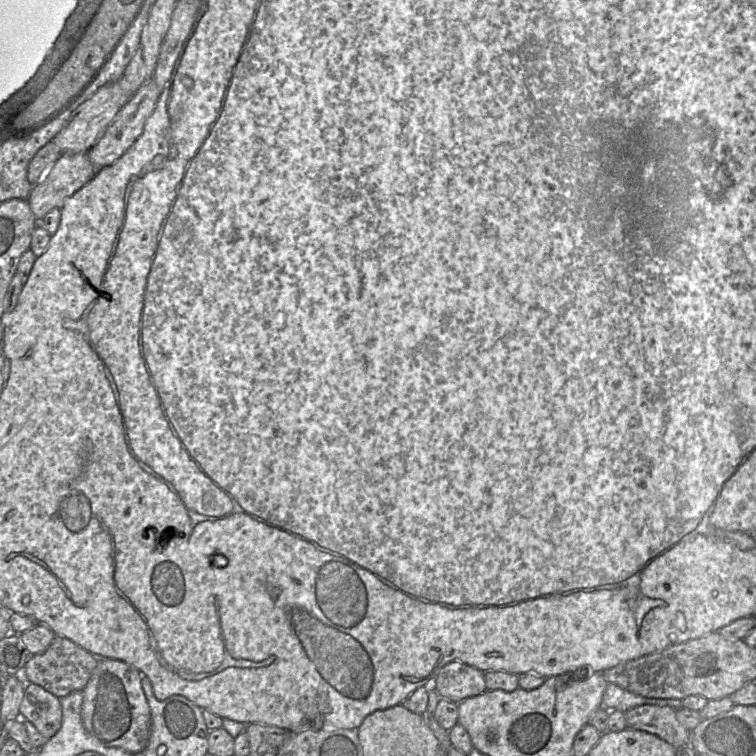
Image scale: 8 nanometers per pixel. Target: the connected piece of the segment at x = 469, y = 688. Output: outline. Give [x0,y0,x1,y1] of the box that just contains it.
[432,661,487,704]

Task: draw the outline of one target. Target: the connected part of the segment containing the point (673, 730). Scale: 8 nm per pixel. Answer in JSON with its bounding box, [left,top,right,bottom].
[624,705,690,749]

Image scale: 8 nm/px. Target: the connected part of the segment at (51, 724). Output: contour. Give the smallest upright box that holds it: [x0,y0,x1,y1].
[19,683,61,739]

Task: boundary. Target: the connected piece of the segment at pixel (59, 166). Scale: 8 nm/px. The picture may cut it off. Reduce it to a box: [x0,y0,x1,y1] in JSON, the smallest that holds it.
[27,153,98,221]

